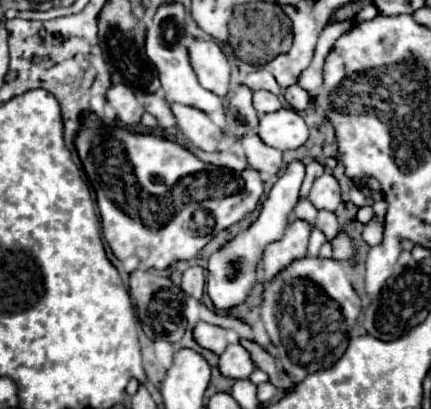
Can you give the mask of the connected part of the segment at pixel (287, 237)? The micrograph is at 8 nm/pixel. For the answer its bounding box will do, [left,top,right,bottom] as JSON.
[261,219,313,281]

